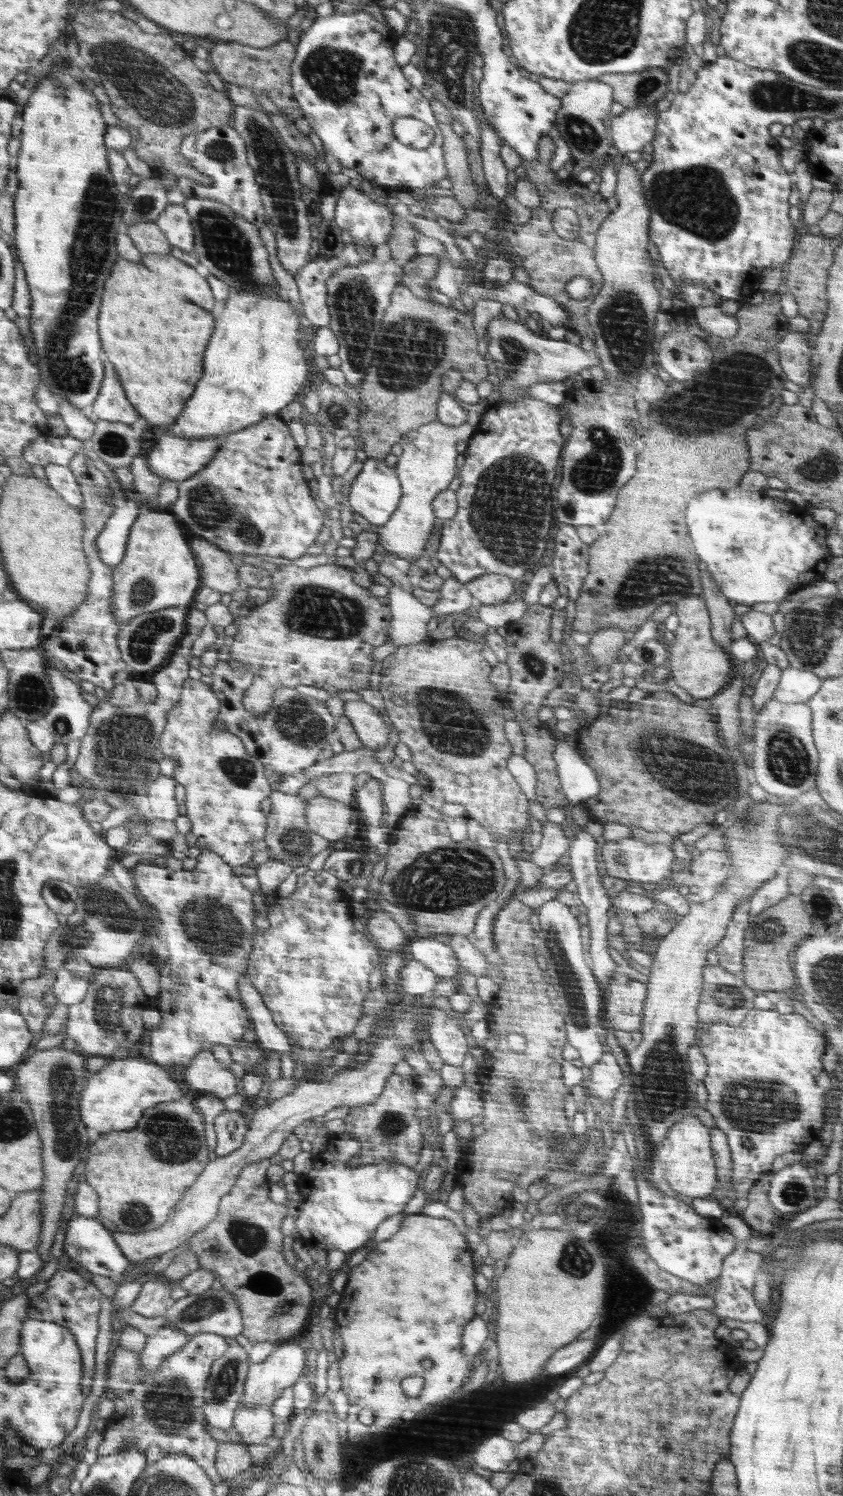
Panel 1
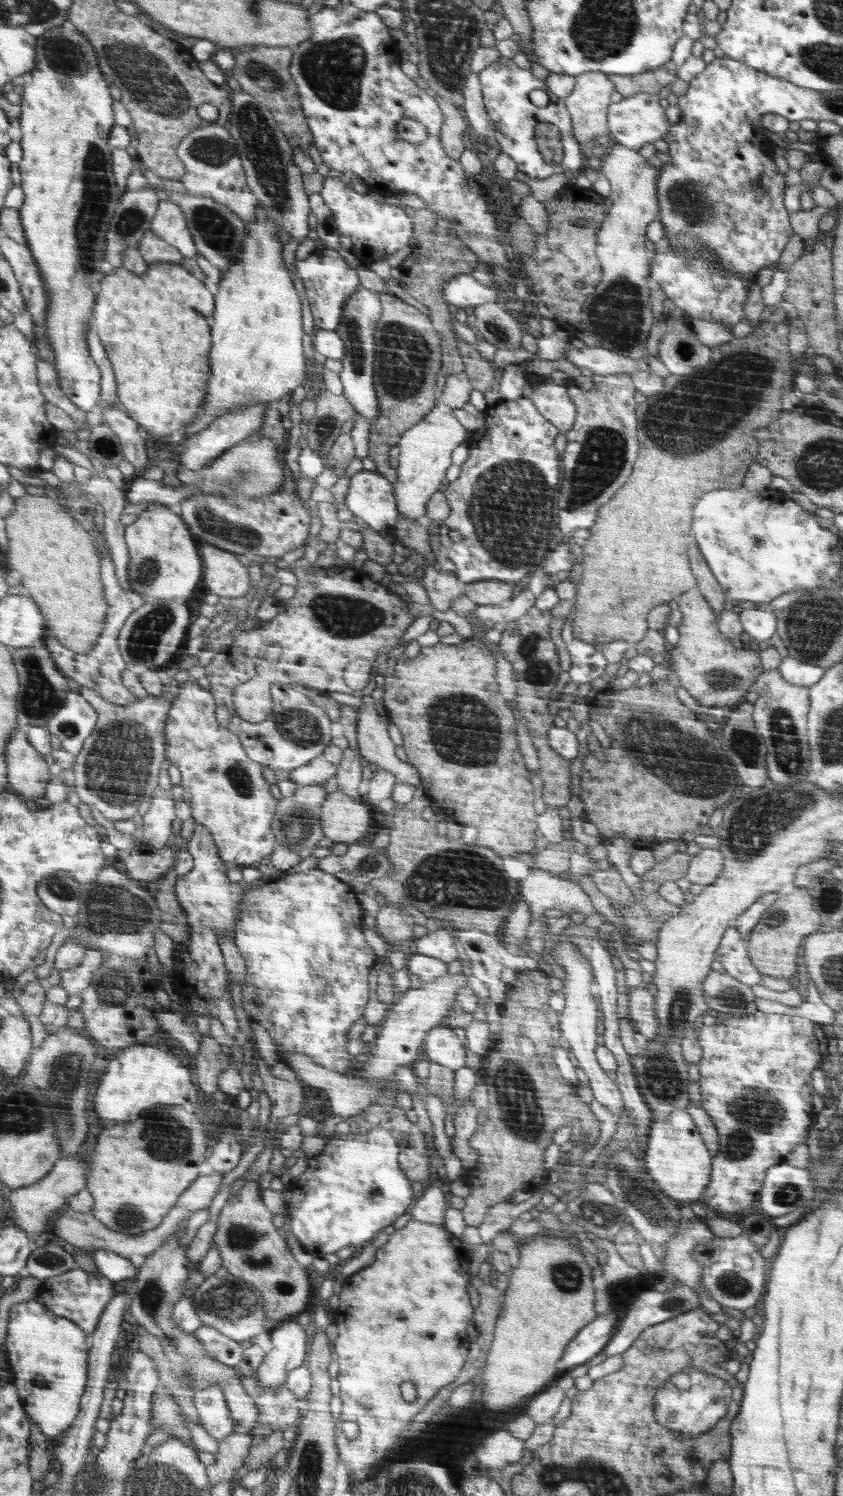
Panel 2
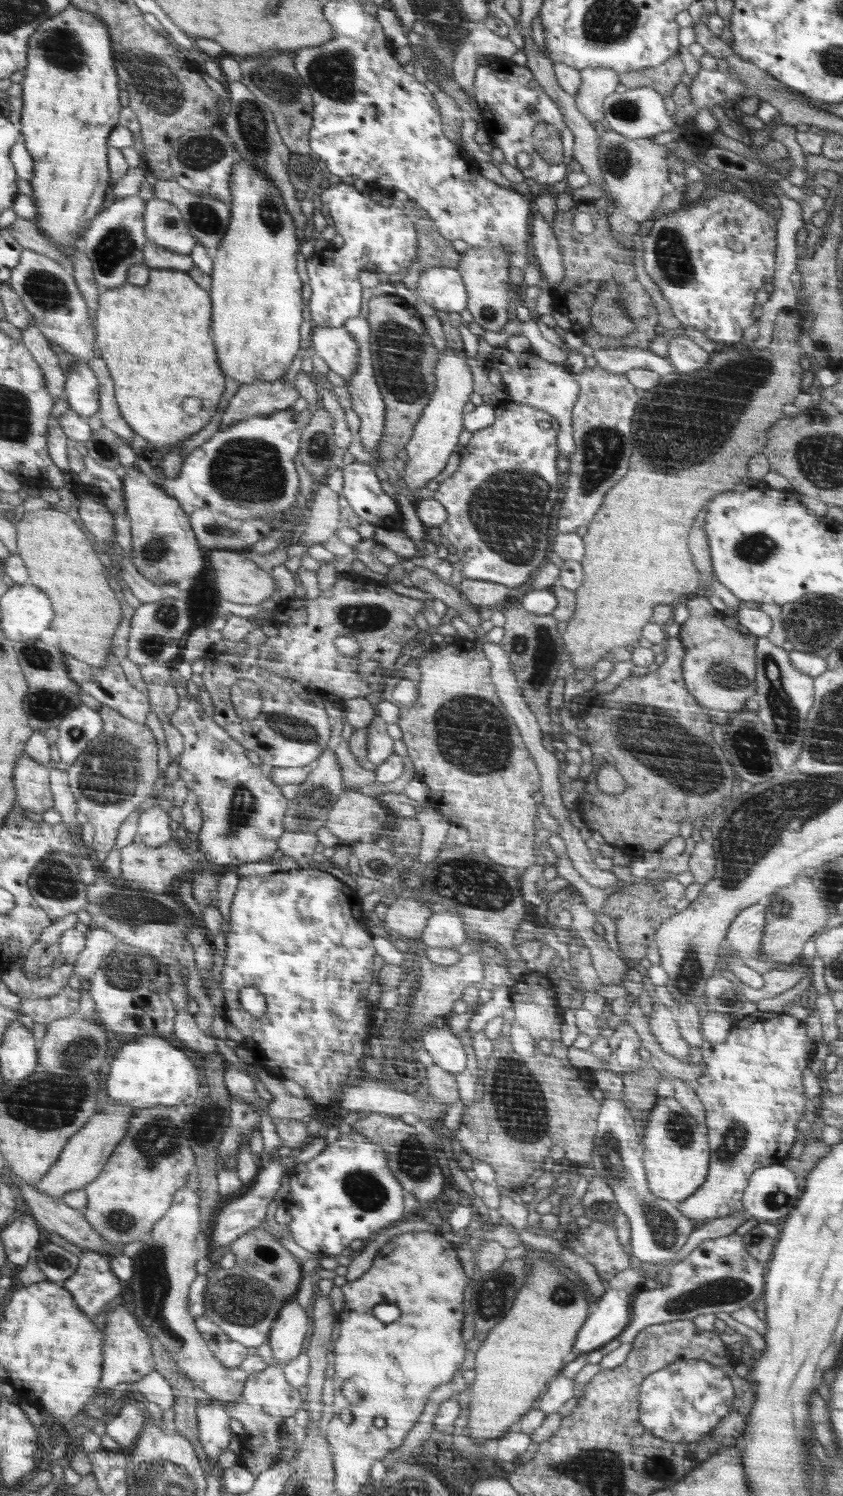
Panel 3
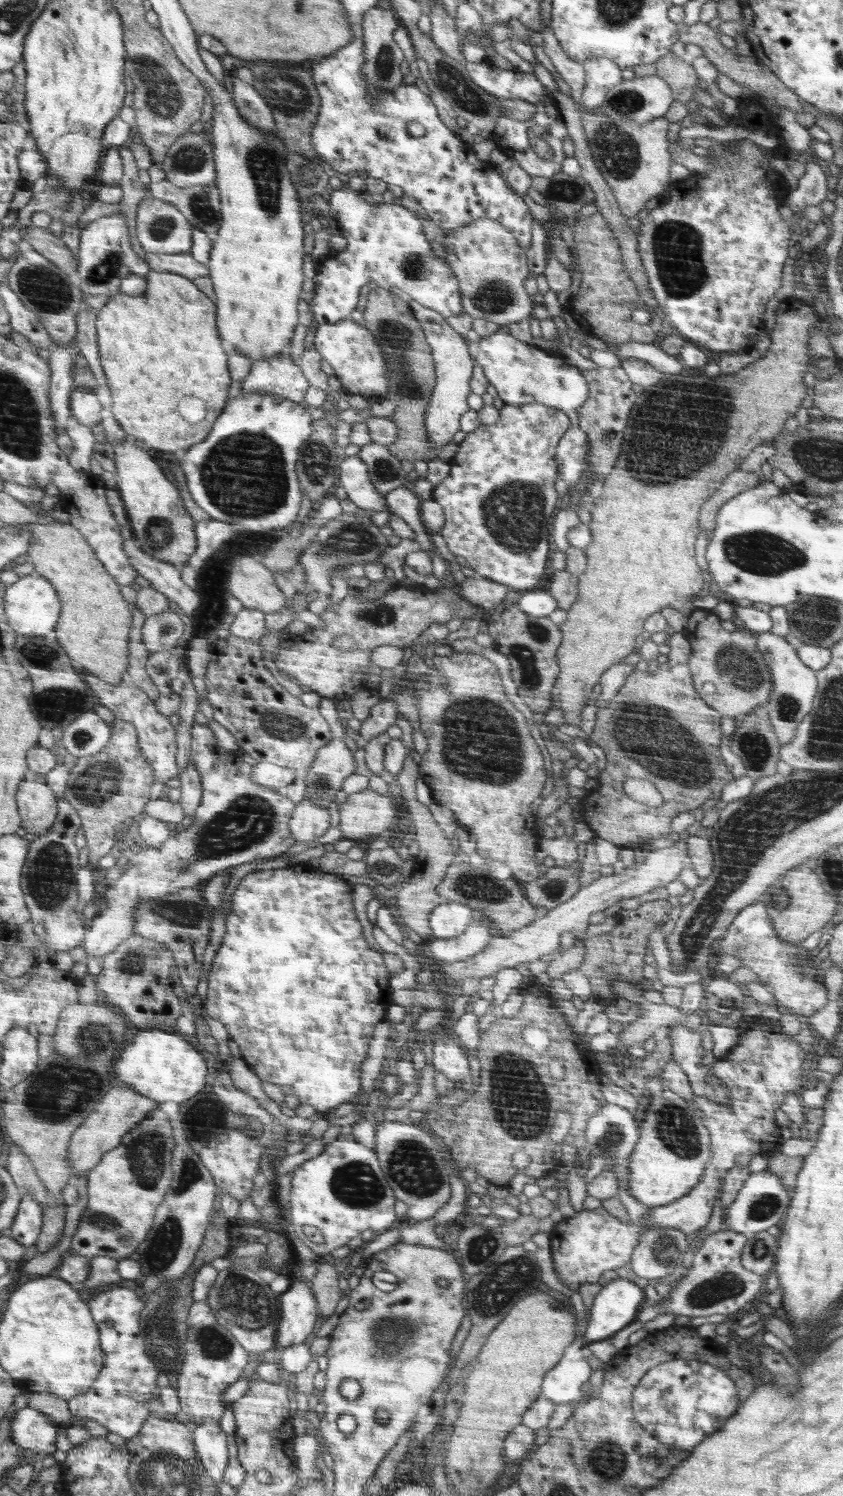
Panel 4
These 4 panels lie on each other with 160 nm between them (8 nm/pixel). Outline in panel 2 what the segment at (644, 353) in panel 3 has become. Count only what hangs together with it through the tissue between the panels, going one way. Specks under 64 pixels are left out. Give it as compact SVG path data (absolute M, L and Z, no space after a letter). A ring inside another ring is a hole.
M571 345L565 352L565 359L578 368L588 368L593 373L601 375L615 375L634 373L636 371L651 371L662 378L669 375L669 370L658 356L645 355L643 358L620 356L611 350L602 347L576 348Z

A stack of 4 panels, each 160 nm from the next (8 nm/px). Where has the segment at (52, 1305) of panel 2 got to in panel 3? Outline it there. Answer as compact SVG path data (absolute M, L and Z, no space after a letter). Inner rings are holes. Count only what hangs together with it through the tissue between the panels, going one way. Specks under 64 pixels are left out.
M85 1250L78 1272L64 1283L81 1309L98 1321L106 1306L124 1292L124 1282L112 1270L111 1259L108 1253Z

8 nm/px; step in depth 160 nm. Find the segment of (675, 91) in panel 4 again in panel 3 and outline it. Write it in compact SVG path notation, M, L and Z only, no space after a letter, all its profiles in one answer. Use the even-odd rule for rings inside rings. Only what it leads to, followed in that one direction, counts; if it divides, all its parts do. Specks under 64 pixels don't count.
M674 56L674 59L668 59L658 67L645 67L622 74L621 82L627 89L650 87L666 97L671 96L672 91L676 90L682 72L684 64L680 62L678 56Z

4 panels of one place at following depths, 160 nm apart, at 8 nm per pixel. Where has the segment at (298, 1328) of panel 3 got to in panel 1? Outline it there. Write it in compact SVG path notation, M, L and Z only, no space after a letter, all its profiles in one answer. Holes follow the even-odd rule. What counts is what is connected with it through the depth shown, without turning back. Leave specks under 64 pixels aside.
M287 1340L276 1345L272 1354L265 1358L262 1362L254 1363L249 1366L247 1370L247 1379L243 1386L243 1395L241 1396L241 1404L246 1408L258 1408L259 1406L272 1406L284 1388L293 1386L299 1378L300 1374L304 1372L304 1364L306 1362L306 1354L304 1350L298 1346L296 1340Z

